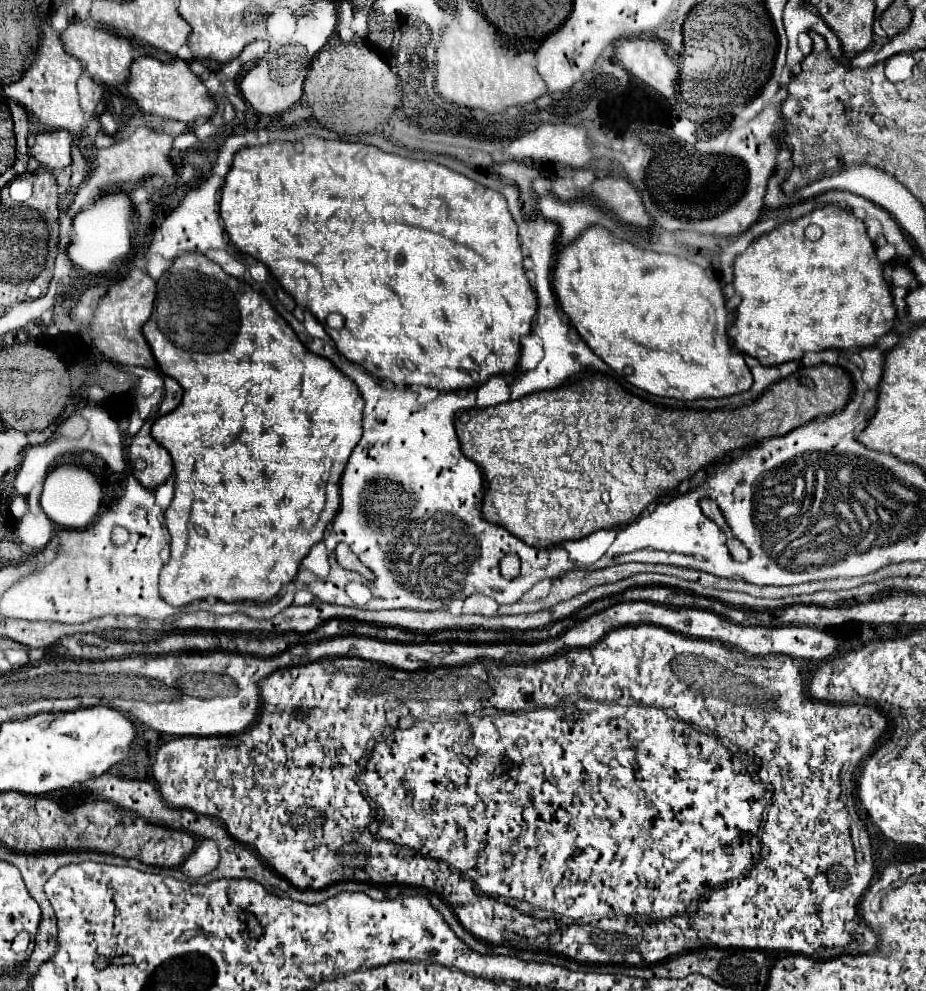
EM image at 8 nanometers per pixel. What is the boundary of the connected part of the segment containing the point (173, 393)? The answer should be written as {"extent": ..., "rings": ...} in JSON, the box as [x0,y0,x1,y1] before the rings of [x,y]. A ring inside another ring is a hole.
{"extent":[158,377,182,415],"rings":[[[164,377],[164,379],[166,379],[166,397],[160,403],[158,415],[164,415],[164,413],[172,411],[180,403],[180,399],[182,399],[182,387],[172,377]]]}

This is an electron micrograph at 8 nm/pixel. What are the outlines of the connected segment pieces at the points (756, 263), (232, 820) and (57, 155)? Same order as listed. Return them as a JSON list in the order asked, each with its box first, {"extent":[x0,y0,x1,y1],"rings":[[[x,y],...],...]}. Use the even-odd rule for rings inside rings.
[{"extent":[728,205,896,367],"rings":[[[826,205],[798,219],[780,223],[774,231],[752,241],[748,249],[734,259],[732,267],[732,285],[740,297],[740,305],[736,307],[736,319],[728,329],[728,337],[736,351],[756,357],[762,365],[774,367],[786,361],[800,361],[806,351],[872,347],[878,337],[892,329],[896,311],[882,265],[876,259],[874,243],[868,239],[864,223],[840,207]]]},{"extent":[152,625,886,967],"rings":[[[626,625],[626,627],[618,627],[618,629],[612,629],[612,631],[610,631],[610,633],[606,633],[606,635],[604,635],[604,637],[602,637],[602,639],[600,639],[600,641],[598,641],[598,643],[596,643],[596,645],[592,645],[592,647],[584,647],[584,649],[570,649],[570,651],[564,651],[564,653],[558,653],[558,655],[552,655],[552,657],[548,657],[548,659],[540,659],[540,661],[532,661],[532,663],[522,663],[522,665],[504,665],[504,663],[500,663],[500,661],[492,661],[492,659],[478,659],[478,661],[474,661],[474,663],[468,663],[468,665],[460,665],[460,667],[438,667],[438,669],[424,669],[424,671],[414,671],[414,673],[412,673],[412,671],[400,671],[400,669],[394,669],[394,667],[386,667],[386,665],[378,665],[378,663],[370,663],[370,661],[364,661],[364,659],[354,659],[354,657],[334,657],[334,659],[324,659],[324,661],[314,661],[314,663],[306,663],[306,665],[298,665],[298,667],[288,667],[288,669],[280,669],[280,671],[274,671],[274,673],[272,673],[272,675],[268,675],[268,677],[264,677],[264,679],[262,679],[262,683],[258,683],[258,689],[260,689],[260,697],[262,697],[262,709],[260,709],[260,715],[258,715],[258,719],[256,719],[256,723],[254,723],[254,725],[252,725],[252,727],[250,727],[250,729],[246,729],[246,731],[242,731],[242,733],[236,733],[236,735],[224,735],[224,737],[174,737],[174,739],[170,739],[170,741],[168,741],[168,743],[164,743],[164,745],[162,745],[162,747],[160,747],[160,749],[158,749],[158,753],[156,753],[156,761],[154,761],[154,765],[152,765],[152,773],[154,773],[154,779],[156,779],[156,783],[158,783],[158,787],[160,787],[160,795],[162,795],[162,797],[164,797],[164,801],[166,801],[166,803],[168,803],[168,805],[170,805],[170,807],[176,807],[176,809],[190,809],[190,811],[198,811],[198,813],[200,813],[200,815],[210,815],[210,817],[220,817],[220,819],[222,819],[222,821],[224,821],[224,823],[226,823],[226,829],[228,829],[228,831],[230,831],[230,835],[234,835],[234,839],[238,839],[238,841],[240,841],[240,843],[244,843],[244,845],[248,845],[248,847],[252,847],[252,849],[256,849],[256,851],[258,851],[258,853],[260,853],[260,857],[262,857],[262,859],[264,859],[264,861],[266,861],[266,863],[268,863],[268,865],[270,865],[270,867],[272,867],[272,869],[274,869],[274,871],[278,871],[278,873],[280,873],[280,875],[282,875],[282,877],[284,877],[284,879],[288,879],[288,881],[290,881],[290,883],[292,883],[292,885],[294,885],[294,887],[298,887],[298,889],[316,889],[316,891],[318,891],[318,889],[324,889],[324,887],[328,887],[328,885],[330,885],[330,883],[338,883],[338,881],[366,881],[366,883],[376,883],[376,885],[390,885],[390,883],[400,883],[400,885],[408,885],[408,887],[414,887],[414,885],[416,885],[416,887],[424,887],[424,889],[430,889],[430,891],[432,891],[432,893],[434,893],[434,887],[438,887],[438,895],[440,895],[440,897],[442,897],[442,899],[444,899],[444,901],[448,901],[448,905],[450,905],[450,907],[452,907],[452,909],[454,909],[454,915],[456,915],[456,919],[458,919],[458,921],[460,921],[460,923],[462,923],[462,927],[464,927],[464,929],[466,929],[466,931],[468,931],[468,933],[472,933],[472,935],[474,935],[474,937],[476,937],[476,939],[482,939],[482,941],[488,941],[488,943],[490,943],[490,945],[510,945],[510,947],[516,947],[516,949],[524,949],[524,947],[526,947],[526,943],[528,943],[528,939],[536,939],[536,937],[540,937],[540,935],[548,935],[548,937],[554,937],[554,935],[556,935],[556,933],[558,933],[558,935],[560,935],[560,937],[556,937],[556,941],[554,941],[554,947],[550,947],[550,949],[552,949],[552,951],[556,951],[556,953],[560,953],[560,955],[564,955],[564,957],[572,957],[572,959],[576,959],[576,961],[586,961],[586,963],[626,963],[626,965],[634,965],[634,967],[640,967],[640,965],[646,965],[646,963],[648,963],[648,965],[654,965],[654,963],[660,963],[660,961],[664,961],[664,959],[666,959],[666,957],[670,957],[670,955],[678,955],[678,953],[684,953],[684,951],[694,951],[694,949],[704,949],[704,947],[718,947],[718,949],[728,949],[728,947],[742,947],[742,949],[762,949],[762,951],[776,951],[776,949],[778,949],[778,951],[786,951],[786,953],[796,953],[796,955],[806,955],[806,957],[812,957],[812,959],[834,959],[834,957],[840,957],[840,955],[848,955],[848,953],[868,953],[868,951],[876,951],[876,949],[878,949],[878,939],[876,939],[876,935],[874,935],[874,933],[872,933],[872,931],[870,931],[870,929],[868,929],[868,925],[866,925],[866,923],[864,923],[864,919],[862,919],[862,917],[860,917],[860,915],[858,915],[858,905],[860,905],[860,899],[862,899],[862,895],[864,895],[864,893],[866,893],[866,889],[868,889],[868,887],[870,887],[870,881],[872,881],[872,875],[874,875],[874,869],[872,869],[872,845],[870,845],[870,837],[869,837],[869,834],[868,834],[868,833],[866,833],[866,829],[864,829],[864,827],[856,827],[856,825],[854,825],[854,819],[852,819],[852,811],[854,811],[854,807],[856,807],[856,805],[854,805],[854,779],[852,779],[852,773],[854,773],[854,769],[856,769],[856,765],[858,765],[858,763],[860,763],[860,759],[862,759],[862,757],[864,757],[864,755],[868,755],[868,751],[870,751],[870,747],[874,747],[874,741],[876,741],[876,739],[878,739],[878,735],[882,735],[882,731],[884,731],[884,727],[886,727],[886,719],[884,719],[884,717],[882,717],[882,715],[880,715],[880,713],[878,713],[878,711],[876,711],[876,709],[872,709],[872,707],[868,707],[868,705],[836,705],[836,703],[822,703],[822,701],[814,701],[814,699],[810,699],[810,697],[808,697],[808,695],[804,695],[804,681],[802,681],[802,675],[800,675],[800,669],[796,669],[796,665],[794,665],[794,661],[792,661],[792,659],[790,659],[790,657],[786,657],[786,655],[766,655],[766,657],[750,657],[750,655],[744,655],[744,653],[740,653],[740,651],[736,651],[736,649],[732,649],[732,647],[724,647],[724,645],[722,645],[722,643],[716,643],[716,641],[700,641],[700,639],[690,639],[690,637],[682,637],[682,635],[678,635],[678,633],[672,633],[672,631],[668,631],[668,629],[664,629],[664,627],[658,627],[658,625]],[[752,689],[758,689],[758,691],[760,691],[760,695],[758,695],[758,693],[756,693],[756,695],[754,695],[754,693],[752,693]],[[624,693],[628,693],[628,695],[630,695],[630,697],[632,697],[632,699],[634,699],[634,701],[636,701],[636,703],[641,703],[641,704],[644,704],[644,705],[626,705],[626,707],[624,707],[624,705],[618,705],[618,703],[600,703],[600,701],[618,701],[618,699],[620,699],[620,697],[622,697],[622,695],[624,695]],[[486,707],[488,707],[488,709],[494,709],[494,711],[518,711],[518,712],[498,712],[498,713],[496,713],[496,714],[493,714],[493,715],[486,715],[486,717],[476,717],[476,715],[470,715],[470,713],[474,713],[474,711],[476,711],[476,709],[478,709],[478,711],[486,711]],[[406,715],[408,715],[408,717],[412,717],[412,719],[434,719],[434,721],[414,721],[414,723],[412,723],[412,725],[408,725],[408,727],[404,727],[404,729],[400,729],[400,727],[398,727],[398,729],[394,729],[394,727],[396,727],[396,723],[398,723],[398,719],[400,719],[400,717],[406,717]],[[716,735],[720,735],[720,737],[722,737],[722,739],[726,739],[726,743],[728,743],[728,745],[732,745],[732,747],[738,747],[738,749],[742,749],[742,753],[748,753],[748,755],[752,755],[752,753],[754,753],[754,755],[756,755],[756,757],[758,757],[758,761],[760,761],[760,779],[762,779],[762,782],[765,782],[765,783],[766,783],[766,784],[767,784],[767,785],[768,785],[768,787],[770,787],[770,791],[772,791],[772,801],[770,801],[770,807],[768,807],[768,821],[766,821],[766,825],[764,825],[764,835],[762,835],[762,843],[760,843],[760,837],[758,837],[758,831],[760,831],[760,823],[762,823],[762,813],[764,813],[764,809],[766,809],[766,805],[768,805],[768,801],[766,801],[766,791],[768,791],[768,789],[766,789],[766,787],[764,787],[764,785],[762,785],[762,783],[756,783],[756,781],[754,781],[754,779],[752,779],[752,775],[750,775],[750,769],[748,769],[748,767],[752,767],[752,765],[754,765],[754,761],[752,761],[752,759],[750,759],[750,757],[740,757],[740,755],[738,755],[738,753],[732,753],[732,751],[724,751],[724,743],[722,743],[722,741],[718,741],[718,737],[716,737]],[[374,737],[376,737],[376,741],[378,741],[378,745],[376,745],[376,747],[372,747],[372,753],[370,753],[370,759],[368,759],[368,763],[366,763],[366,767],[364,767],[364,771],[362,771],[362,773],[360,773],[360,767],[358,767],[358,761],[360,761],[360,759],[362,759],[362,755],[364,755],[364,749],[366,749],[366,743],[368,743],[368,741],[370,741],[370,739],[374,739]],[[358,773],[360,773],[360,781],[362,781],[362,783],[364,783],[364,785],[366,785],[366,791],[368,791],[368,797],[370,797],[370,799],[372,799],[372,801],[374,801],[374,803],[376,803],[376,805],[378,805],[378,807],[380,807],[380,811],[382,811],[382,825],[380,825],[380,829],[378,829],[378,837],[380,837],[380,839],[378,839],[378,837],[376,837],[376,835],[374,835],[374,833],[370,833],[370,829],[368,829],[368,827],[370,827],[370,823],[372,823],[372,821],[374,821],[374,815],[376,815],[376,811],[374,811],[374,807],[372,807],[372,805],[370,805],[370,803],[368,803],[368,801],[366,801],[366,797],[364,797],[364,795],[362,795],[362,791],[360,791],[360,787],[358,787]],[[762,845],[766,845],[766,847],[768,847],[768,855],[766,855],[766,857],[764,857],[764,859],[758,859],[758,857],[760,857],[760,851],[762,851]],[[452,867],[454,867],[454,869],[458,869],[458,871],[460,871],[460,873],[462,873],[462,875],[464,875],[464,877],[468,877],[468,879],[470,879],[470,881],[472,881],[472,883],[476,883],[476,887],[478,887],[478,889],[480,889],[480,891],[482,891],[482,893],[484,893],[484,895],[482,895],[482,893],[480,893],[480,891],[474,891],[474,887],[472,887],[472,883],[470,883],[470,881],[468,881],[468,879],[462,879],[462,875],[458,875],[458,871],[454,871],[454,869],[452,869]],[[708,891],[712,891],[712,893],[710,893],[710,895],[706,895],[706,899],[702,899],[702,901],[700,901],[700,905],[698,905],[698,907],[694,907],[694,909],[690,909],[690,911],[688,911],[688,907],[690,907],[690,905],[692,905],[692,903],[694,903],[694,899],[696,899],[696,901],[698,901],[698,899],[700,899],[700,895],[704,895],[704,893],[708,893]],[[496,899],[500,899],[500,901],[506,901],[506,903],[512,903],[512,901],[520,901],[520,903],[526,903],[526,905],[530,905],[530,907],[532,907],[532,909],[534,909],[534,911],[544,911],[544,913],[550,913],[550,915],[554,915],[554,917],[556,917],[556,919],[558,919],[558,921],[562,921],[562,919],[570,919],[570,921],[578,921],[578,919],[584,919],[584,917],[590,917],[590,915],[598,915],[598,917],[606,917],[606,919],[594,919],[594,921],[588,921],[588,923],[584,923],[584,925],[570,925],[570,927],[558,927],[558,923],[554,923],[554,921],[536,921],[536,919],[530,919],[530,917],[524,917],[524,915],[518,915],[518,913],[516,913],[516,909],[514,909],[514,907],[508,907],[508,905],[506,905],[506,903],[498,903],[498,901],[496,901]]]},{"extent":[30,129,72,171],"rings":[[[56,129],[56,131],[38,133],[30,149],[30,155],[36,157],[46,169],[56,171],[70,165],[70,147],[72,147],[70,133]]]}]

